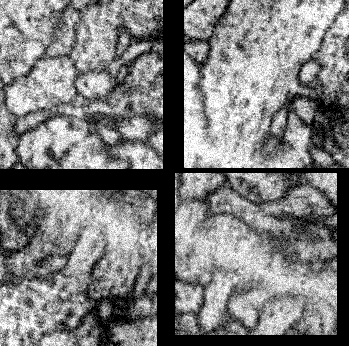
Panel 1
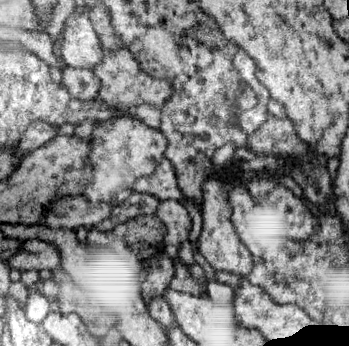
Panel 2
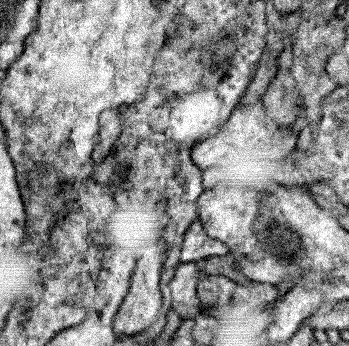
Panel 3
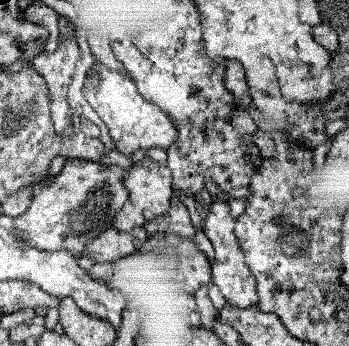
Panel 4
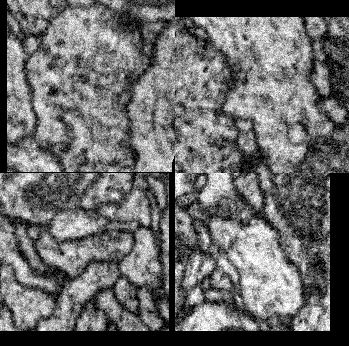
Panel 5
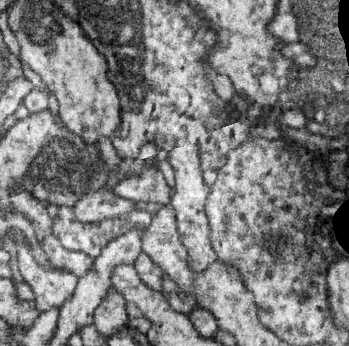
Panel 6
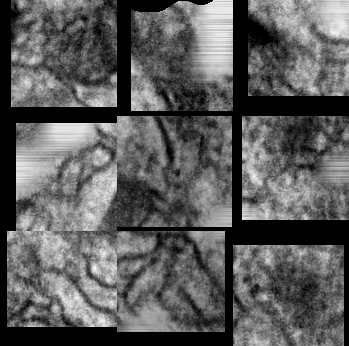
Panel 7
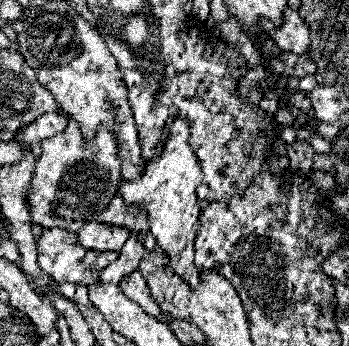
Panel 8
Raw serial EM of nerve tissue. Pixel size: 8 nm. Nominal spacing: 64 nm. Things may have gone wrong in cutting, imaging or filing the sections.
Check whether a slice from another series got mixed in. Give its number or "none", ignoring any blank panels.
none

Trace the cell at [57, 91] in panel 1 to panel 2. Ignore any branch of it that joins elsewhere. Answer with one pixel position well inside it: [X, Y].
[123, 84]

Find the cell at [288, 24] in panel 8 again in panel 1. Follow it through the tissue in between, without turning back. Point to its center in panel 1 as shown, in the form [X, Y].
[197, 21]

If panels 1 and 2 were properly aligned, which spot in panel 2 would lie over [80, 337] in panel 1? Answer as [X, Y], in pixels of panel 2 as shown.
[263, 313]

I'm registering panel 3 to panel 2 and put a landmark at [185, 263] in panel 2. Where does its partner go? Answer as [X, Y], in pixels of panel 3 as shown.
[178, 325]

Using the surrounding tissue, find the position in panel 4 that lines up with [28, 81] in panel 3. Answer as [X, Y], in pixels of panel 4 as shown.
[309, 70]

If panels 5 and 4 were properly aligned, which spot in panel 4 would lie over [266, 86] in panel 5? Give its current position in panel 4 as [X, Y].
[251, 22]

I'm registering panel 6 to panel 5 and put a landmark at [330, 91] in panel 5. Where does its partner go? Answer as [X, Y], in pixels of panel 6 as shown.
[299, 40]

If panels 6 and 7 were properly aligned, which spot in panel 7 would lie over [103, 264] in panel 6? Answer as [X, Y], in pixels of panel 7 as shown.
[129, 304]

